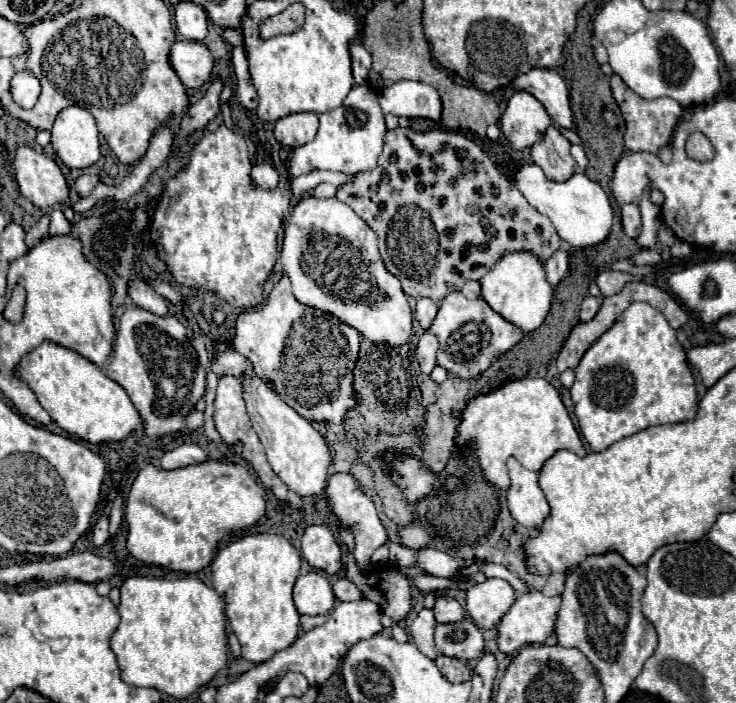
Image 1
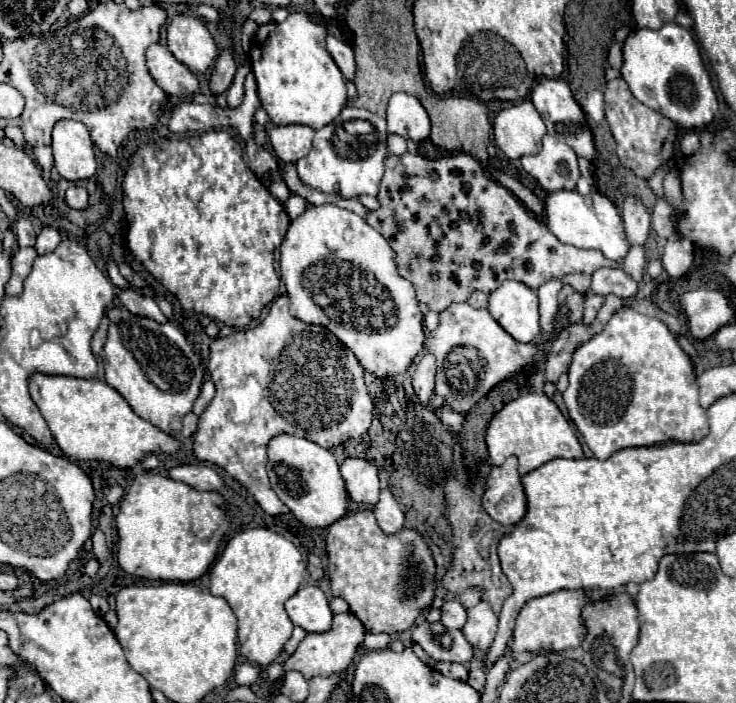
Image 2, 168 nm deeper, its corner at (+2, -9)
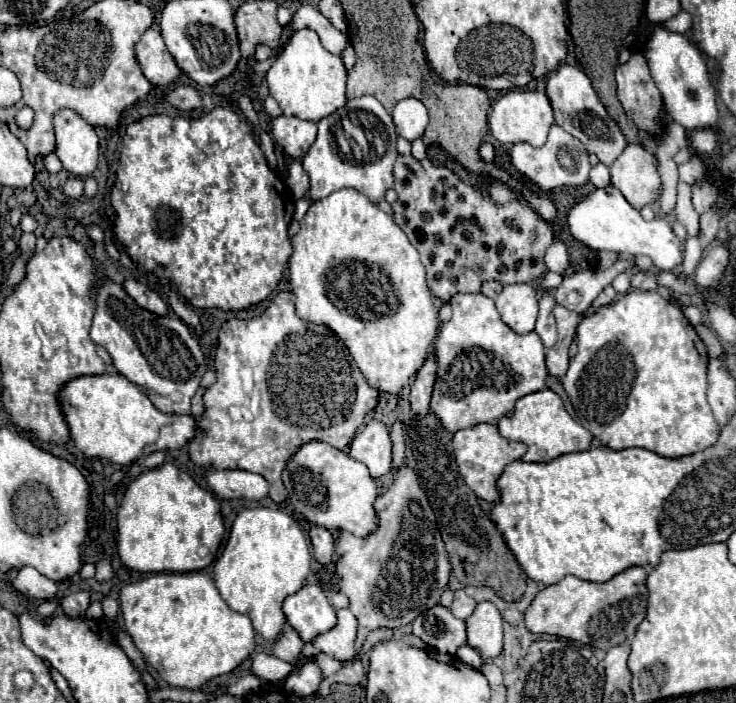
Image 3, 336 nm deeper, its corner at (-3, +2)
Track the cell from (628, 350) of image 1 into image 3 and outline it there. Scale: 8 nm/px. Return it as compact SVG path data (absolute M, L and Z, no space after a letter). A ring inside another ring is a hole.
M629 290L613 304L583 316L575 340L577 354L571 358L561 384L575 408L577 422L603 446L611 450L637 446L665 458L683 458L717 442L719 424L707 402L707 350L683 316L681 306L661 298L657 292Z

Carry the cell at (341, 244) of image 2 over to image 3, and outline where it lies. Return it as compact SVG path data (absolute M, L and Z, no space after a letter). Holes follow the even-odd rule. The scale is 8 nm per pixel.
M337 190L331 196L327 196L327 198L319 200L319 202L313 202L309 206L305 218L301 220L301 230L293 236L291 242L293 242L293 254L289 258L289 284L291 284L291 292L295 294L297 316L301 320L305 320L305 322L323 324L329 330L333 330L345 342L349 354L353 356L353 360L359 366L359 370L365 376L365 380L375 390L397 394L419 372L419 368L423 366L423 362L425 362L425 358L427 358L427 354L429 354L429 350L431 350L431 346L435 342L437 328L439 328L439 318L437 318L437 312L435 312L435 306L433 306L433 300L431 300L431 290L429 290L429 286L425 282L425 266L421 264L419 252L415 250L415 246L409 242L405 232L395 224L395 220L389 214L381 212L367 196L363 196L357 190Z

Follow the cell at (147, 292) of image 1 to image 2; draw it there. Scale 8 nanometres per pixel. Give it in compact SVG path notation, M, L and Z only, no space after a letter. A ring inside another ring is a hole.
M124 289L120 293L120 301L124 303L124 307L134 313L134 315L142 315L142 317L148 317L148 319L154 319L158 323L166 323L166 317L164 313L158 309L156 301L148 295L142 295L140 291L134 291L134 289Z

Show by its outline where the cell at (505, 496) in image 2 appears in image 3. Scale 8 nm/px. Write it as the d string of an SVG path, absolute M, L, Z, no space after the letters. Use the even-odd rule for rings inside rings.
M477 424L475 428L455 432L453 452L455 452L457 464L459 464L459 474L463 476L465 484L479 498L495 504L495 502L499 502L499 490L495 486L495 480L501 476L501 472L507 464L519 460L527 452L527 446L521 442L511 442L511 440L499 436L497 426L493 426L493 424Z

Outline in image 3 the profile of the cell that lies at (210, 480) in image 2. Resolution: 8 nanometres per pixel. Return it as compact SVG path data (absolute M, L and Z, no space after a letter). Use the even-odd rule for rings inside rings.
M207 470L207 482L219 498L259 502L269 494L269 484L261 474L247 470Z

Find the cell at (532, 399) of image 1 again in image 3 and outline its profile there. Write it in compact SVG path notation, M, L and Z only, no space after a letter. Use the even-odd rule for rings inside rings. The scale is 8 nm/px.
M541 390L519 398L515 402L513 416L505 416L497 428L503 438L527 444L529 454L525 454L525 462L549 462L563 454L585 452L593 440L593 436L571 418L563 406L563 400L553 390Z

